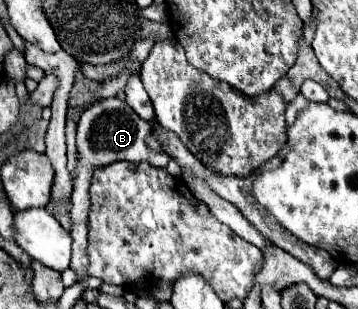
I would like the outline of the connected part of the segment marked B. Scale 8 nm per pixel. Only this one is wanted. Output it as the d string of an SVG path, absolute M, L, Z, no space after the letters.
M110 98L110 100L100 100L92 106L88 106L80 120L78 120L78 134L76 134L76 146L78 146L78 178L74 184L74 192L72 192L72 208L70 208L70 216L72 216L72 238L74 238L74 246L72 246L72 264L70 268L76 272L86 272L88 268L88 258L86 258L86 234L88 234L88 210L90 210L90 196L88 196L88 188L90 188L90 178L92 178L92 170L98 166L108 166L116 160L128 160L128 162L142 162L148 160L154 166L168 166L168 156L166 154L156 154L154 150L150 150L144 144L144 138L150 132L150 122L144 122L126 102L118 100L118 98Z

